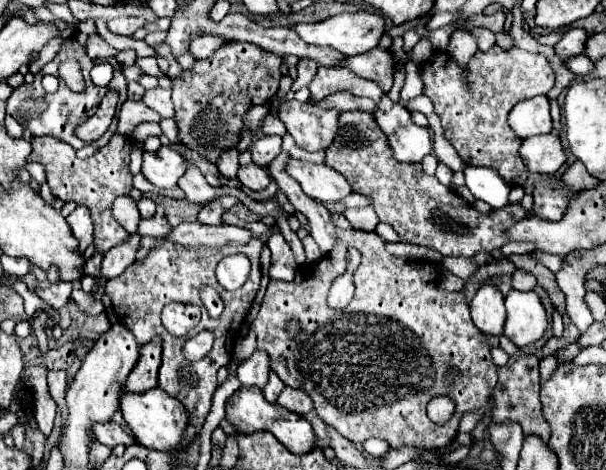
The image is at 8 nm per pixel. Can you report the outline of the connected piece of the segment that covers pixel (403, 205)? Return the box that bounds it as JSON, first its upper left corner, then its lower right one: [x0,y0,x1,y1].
[325,111,527,257]

